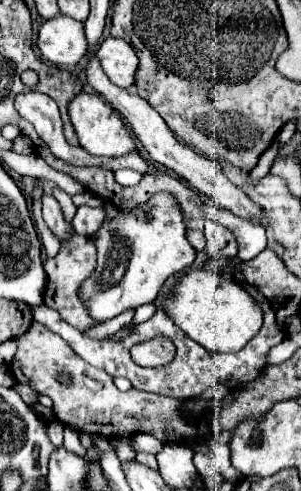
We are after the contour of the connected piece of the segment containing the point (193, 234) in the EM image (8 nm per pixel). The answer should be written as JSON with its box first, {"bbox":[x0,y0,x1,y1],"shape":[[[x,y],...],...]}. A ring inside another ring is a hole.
{"bbox":[186,229,206,251],"shape":[[[188,229],[186,232],[186,237],[196,251],[201,251],[204,249],[206,241],[201,231]]]}

